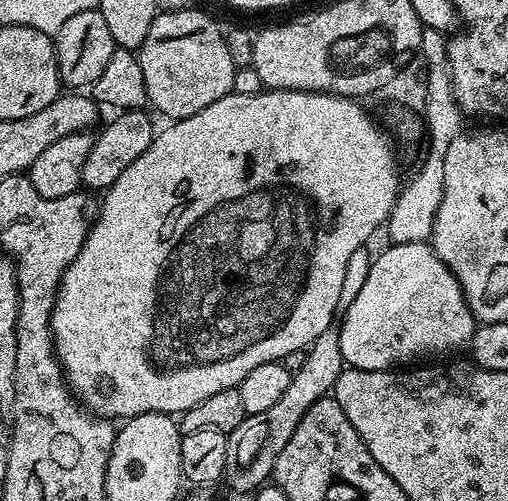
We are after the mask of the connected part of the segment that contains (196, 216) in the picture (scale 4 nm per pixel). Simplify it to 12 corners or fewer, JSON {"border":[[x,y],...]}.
{"border":[[235,91],[104,193],[53,303],[92,415],[334,323],[397,201],[356,99]]}

